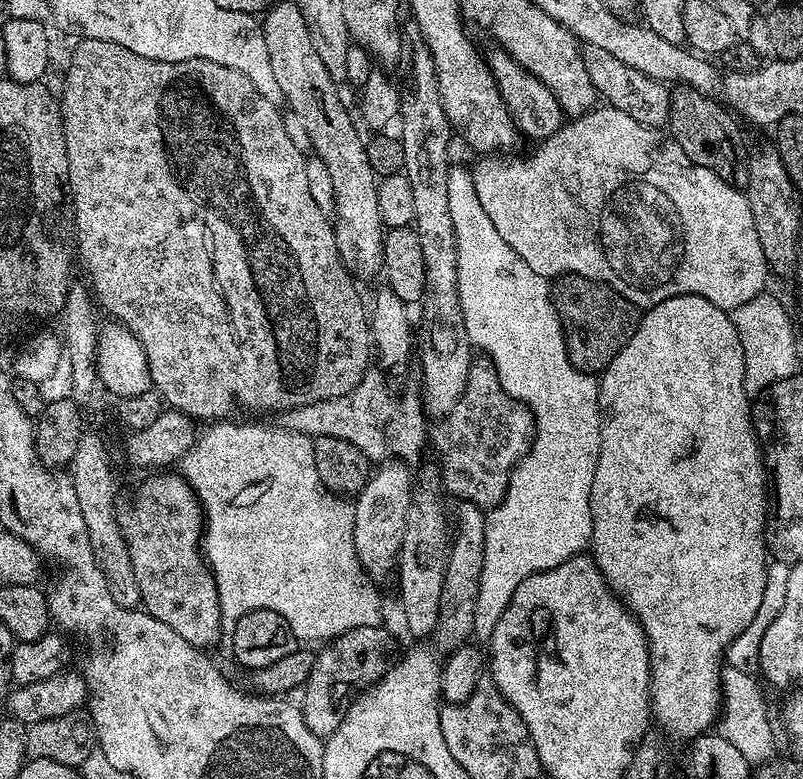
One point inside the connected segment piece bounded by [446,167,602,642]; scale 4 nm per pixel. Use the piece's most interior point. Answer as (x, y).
(544, 518)

